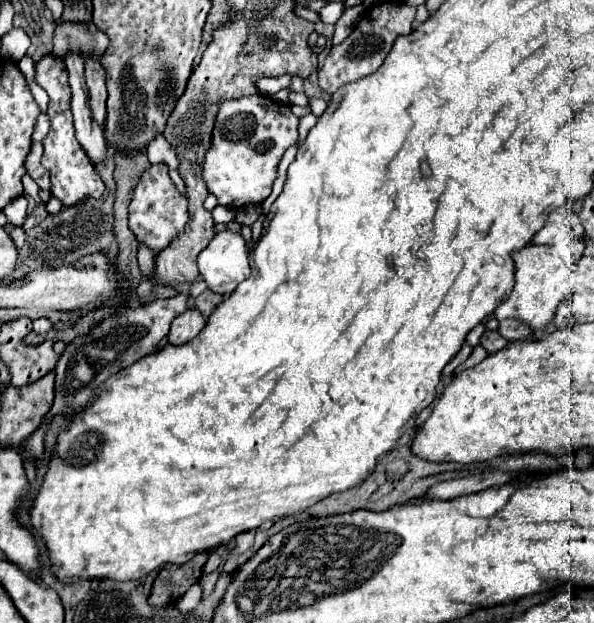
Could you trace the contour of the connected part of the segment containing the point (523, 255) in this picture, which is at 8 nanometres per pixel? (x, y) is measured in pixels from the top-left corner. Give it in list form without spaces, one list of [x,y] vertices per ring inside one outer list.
[[[529,244],[523,250],[511,254],[515,262],[515,286],[509,298],[495,310],[495,318],[519,318],[533,332],[545,330],[553,322],[553,314],[557,306],[571,296],[573,286],[569,280],[569,268],[563,258],[553,250],[553,246],[537,246]]]

